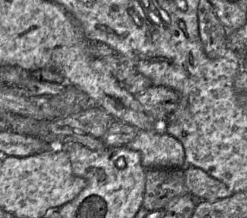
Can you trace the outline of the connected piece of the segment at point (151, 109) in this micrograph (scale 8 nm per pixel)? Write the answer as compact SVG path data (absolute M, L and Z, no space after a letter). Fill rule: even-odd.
M152 85L134 96L146 114L156 123L166 121L167 117L177 108L180 100L175 90L162 85Z

